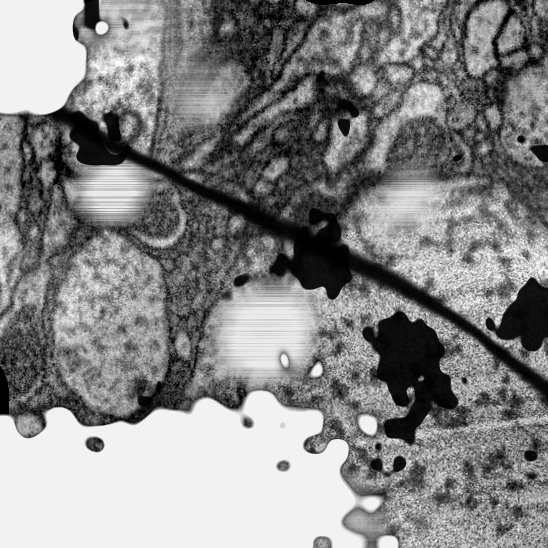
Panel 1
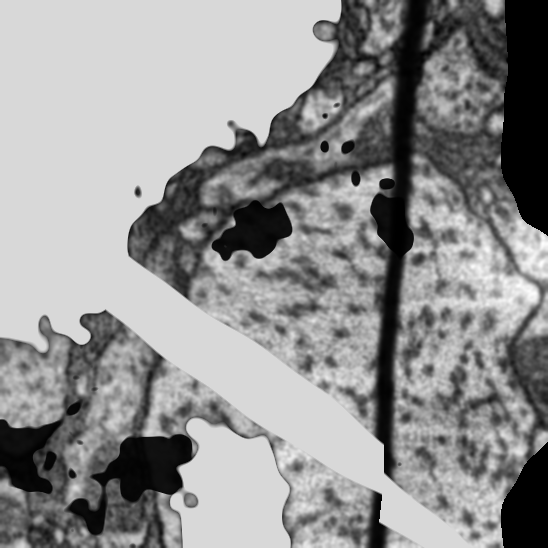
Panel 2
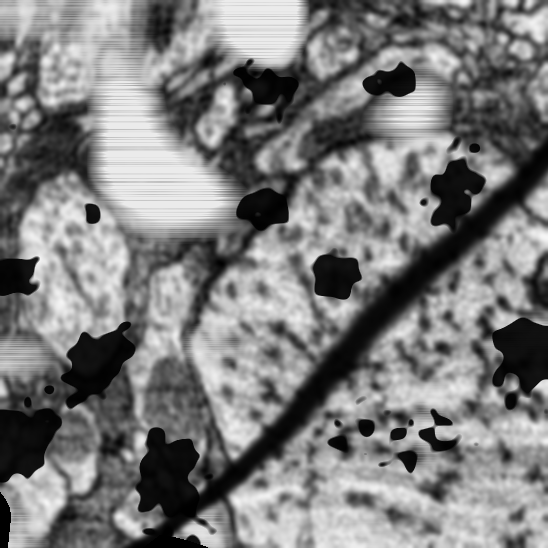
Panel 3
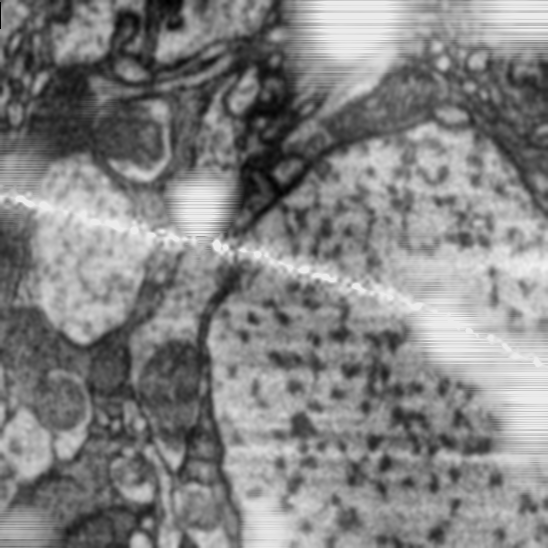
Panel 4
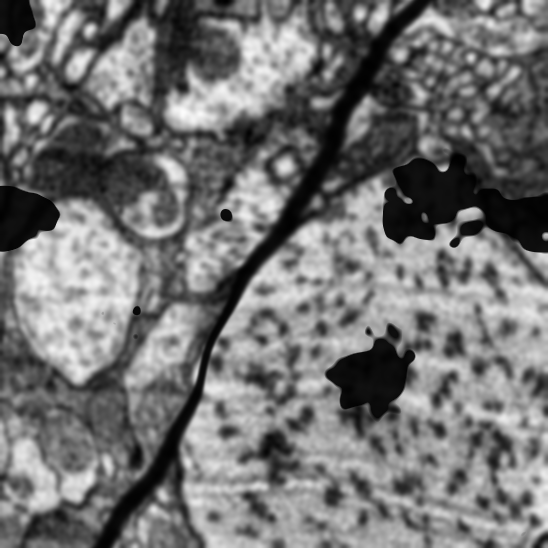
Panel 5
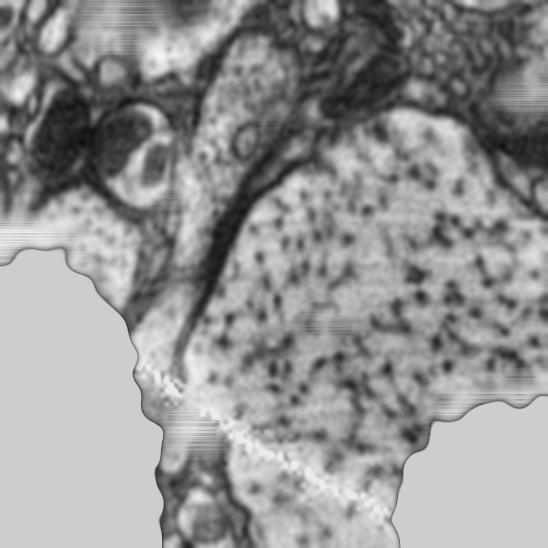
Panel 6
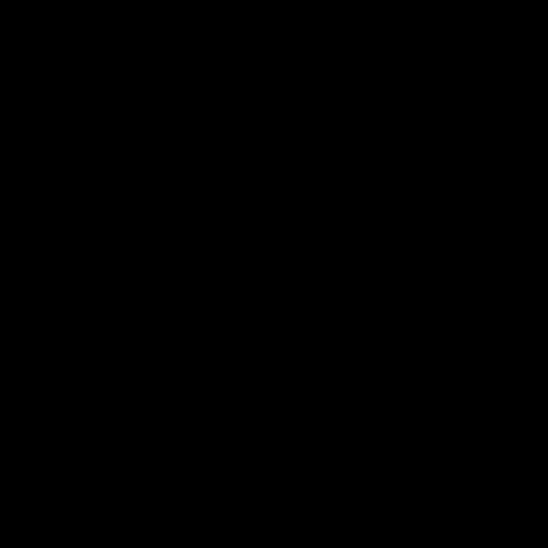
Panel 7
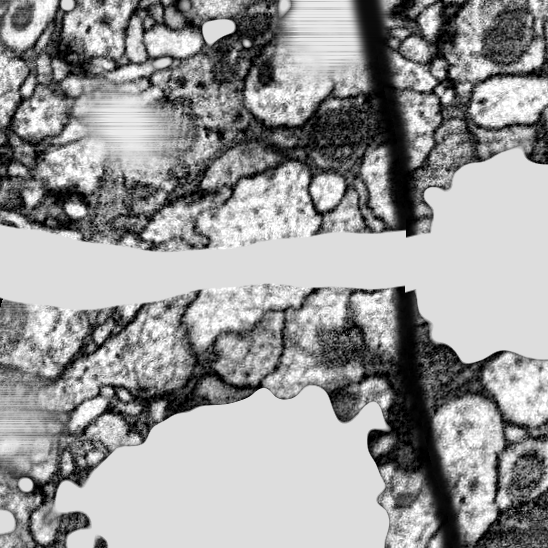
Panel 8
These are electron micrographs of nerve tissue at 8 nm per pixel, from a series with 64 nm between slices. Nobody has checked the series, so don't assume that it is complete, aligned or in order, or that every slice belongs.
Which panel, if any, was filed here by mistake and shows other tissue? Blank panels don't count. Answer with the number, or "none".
8

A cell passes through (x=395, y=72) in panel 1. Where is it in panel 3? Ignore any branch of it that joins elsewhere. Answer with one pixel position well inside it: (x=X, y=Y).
(x=376, y=20)

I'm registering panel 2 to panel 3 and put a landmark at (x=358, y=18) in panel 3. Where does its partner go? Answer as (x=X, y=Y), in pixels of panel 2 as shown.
(x=343, y=72)

